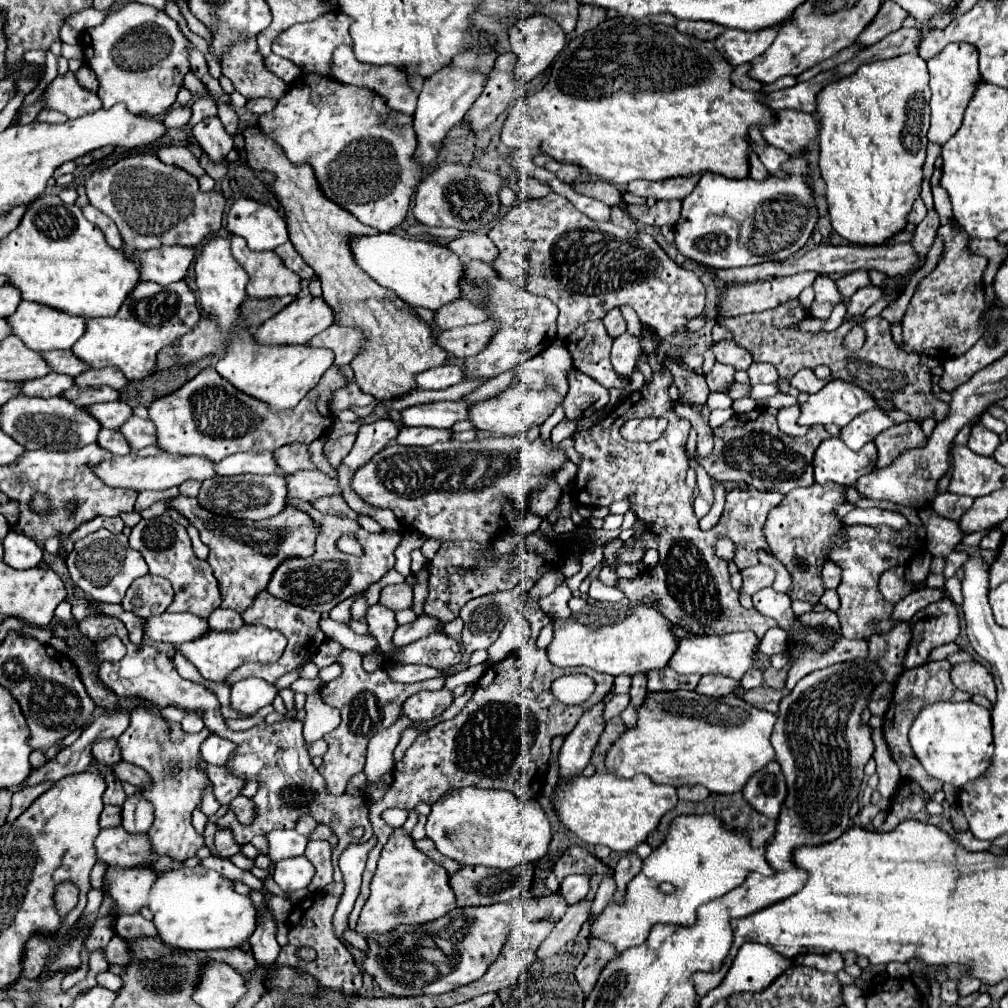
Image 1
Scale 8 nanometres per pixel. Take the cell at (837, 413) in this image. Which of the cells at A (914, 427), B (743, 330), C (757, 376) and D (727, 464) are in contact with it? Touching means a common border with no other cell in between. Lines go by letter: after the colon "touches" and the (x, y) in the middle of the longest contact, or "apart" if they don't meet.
A: touches (904, 421)
B: touches (856, 385)
C: apart
D: touches (816, 424)

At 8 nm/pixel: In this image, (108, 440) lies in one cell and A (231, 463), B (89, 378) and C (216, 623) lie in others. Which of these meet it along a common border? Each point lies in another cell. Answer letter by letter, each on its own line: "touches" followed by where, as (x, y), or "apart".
A: apart
B: apart
C: apart

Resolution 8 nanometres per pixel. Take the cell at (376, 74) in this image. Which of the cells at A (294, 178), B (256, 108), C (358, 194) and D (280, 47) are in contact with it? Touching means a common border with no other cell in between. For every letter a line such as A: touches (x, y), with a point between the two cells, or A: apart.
A: apart
B: apart
C: touches (378, 94)
D: touches (332, 59)

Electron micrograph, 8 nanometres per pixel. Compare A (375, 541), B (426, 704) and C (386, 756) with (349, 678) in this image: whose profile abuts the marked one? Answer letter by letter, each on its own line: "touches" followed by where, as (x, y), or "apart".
A: apart
B: touches (415, 693)
C: touches (373, 736)

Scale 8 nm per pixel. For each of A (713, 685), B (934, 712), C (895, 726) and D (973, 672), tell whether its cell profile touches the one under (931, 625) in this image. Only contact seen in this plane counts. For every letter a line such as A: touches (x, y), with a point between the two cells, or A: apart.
A: apart
B: apart
C: touches (917, 667)
D: apart

